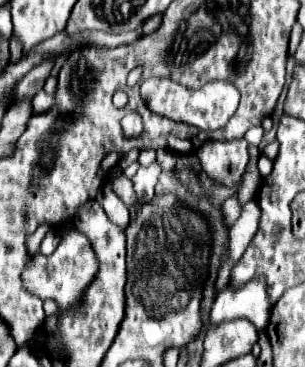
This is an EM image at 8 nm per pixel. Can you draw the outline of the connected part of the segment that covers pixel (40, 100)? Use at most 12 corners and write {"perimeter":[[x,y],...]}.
{"perimeter":[[40,91],[32,99],[34,109],[50,109],[54,97]]}

